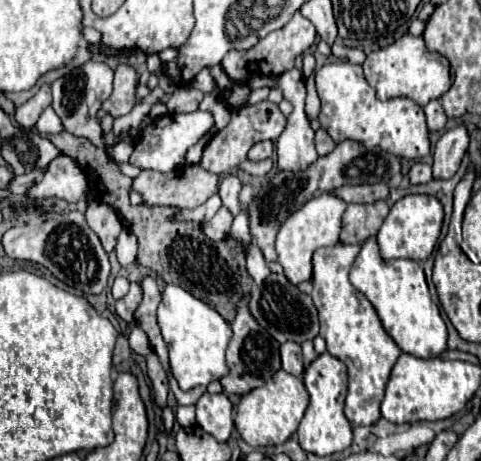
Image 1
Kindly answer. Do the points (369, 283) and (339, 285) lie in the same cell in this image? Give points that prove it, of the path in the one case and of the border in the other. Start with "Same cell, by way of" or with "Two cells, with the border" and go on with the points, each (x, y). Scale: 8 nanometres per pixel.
Two cells, with the border (360, 245), (359, 253), (351, 266), (349, 278), (351, 284), (357, 290), (360, 290), (369, 299), (369, 302), (373, 304), (381, 321)

